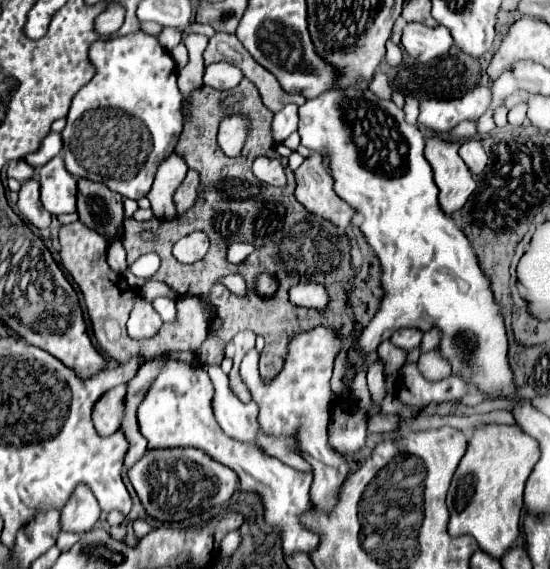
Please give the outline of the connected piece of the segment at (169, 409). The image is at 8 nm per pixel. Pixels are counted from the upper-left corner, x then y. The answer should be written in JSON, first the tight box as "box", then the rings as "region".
{"box":[138,355,318,553],"region":[[[164,355],[158,377],[150,383],[144,401],[138,407],[138,421],[142,435],[148,439],[148,447],[196,447],[208,453],[212,459],[224,463],[240,477],[240,488],[246,492],[260,493],[264,501],[264,515],[272,527],[282,529],[282,547],[286,553],[302,551],[310,553],[318,545],[318,535],[304,529],[298,523],[298,515],[310,507],[310,483],[312,475],[296,471],[276,457],[266,455],[258,445],[246,445],[230,439],[218,427],[210,399],[214,395],[206,369],[186,365],[182,359]]]}

